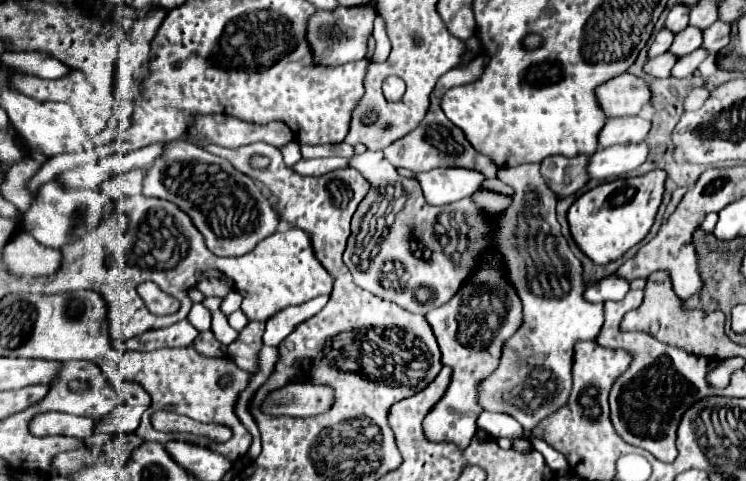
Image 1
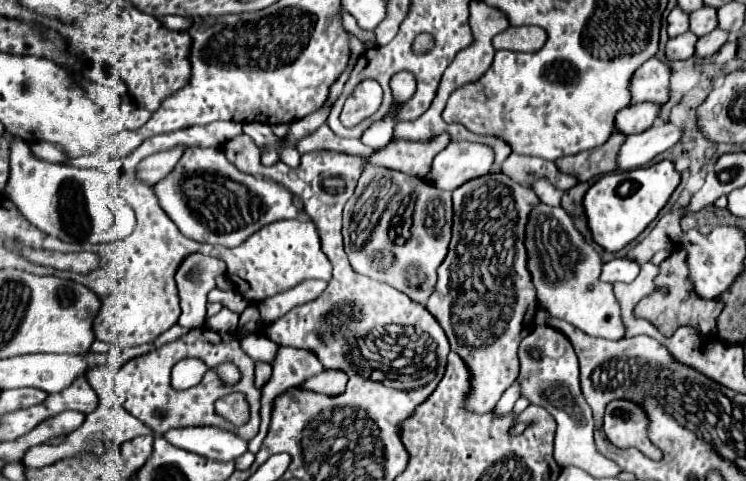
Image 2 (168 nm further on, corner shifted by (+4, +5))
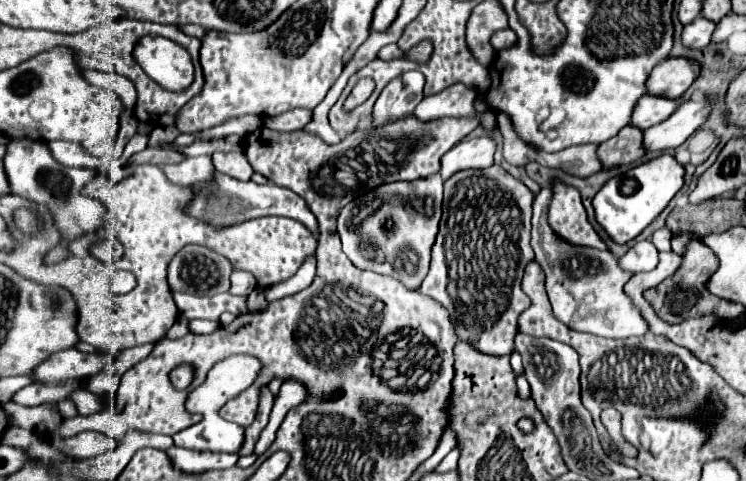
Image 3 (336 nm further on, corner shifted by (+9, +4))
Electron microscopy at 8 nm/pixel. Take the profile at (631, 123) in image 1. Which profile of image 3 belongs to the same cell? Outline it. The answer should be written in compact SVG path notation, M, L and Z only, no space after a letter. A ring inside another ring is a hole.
M643 95L633 111L631 121L639 129L653 127L653 125L669 119L669 115L673 115L673 111L677 111L677 107L679 107L679 103L675 99L665 99L665 97L657 97L657 95Z

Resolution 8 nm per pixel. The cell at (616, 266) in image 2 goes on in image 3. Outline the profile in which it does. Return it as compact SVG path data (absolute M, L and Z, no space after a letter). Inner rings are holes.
M645 239L645 241L635 243L635 245L619 259L619 263L621 263L623 269L633 271L633 273L651 271L651 269L657 267L657 263L659 263L659 251L657 251L657 247L651 243L651 239Z

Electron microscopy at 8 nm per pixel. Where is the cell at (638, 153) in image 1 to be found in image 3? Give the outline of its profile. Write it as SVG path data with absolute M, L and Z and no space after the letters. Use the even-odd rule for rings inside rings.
M683 101L679 109L663 123L645 129L645 151L665 151L683 145L709 117L711 103L701 101Z

